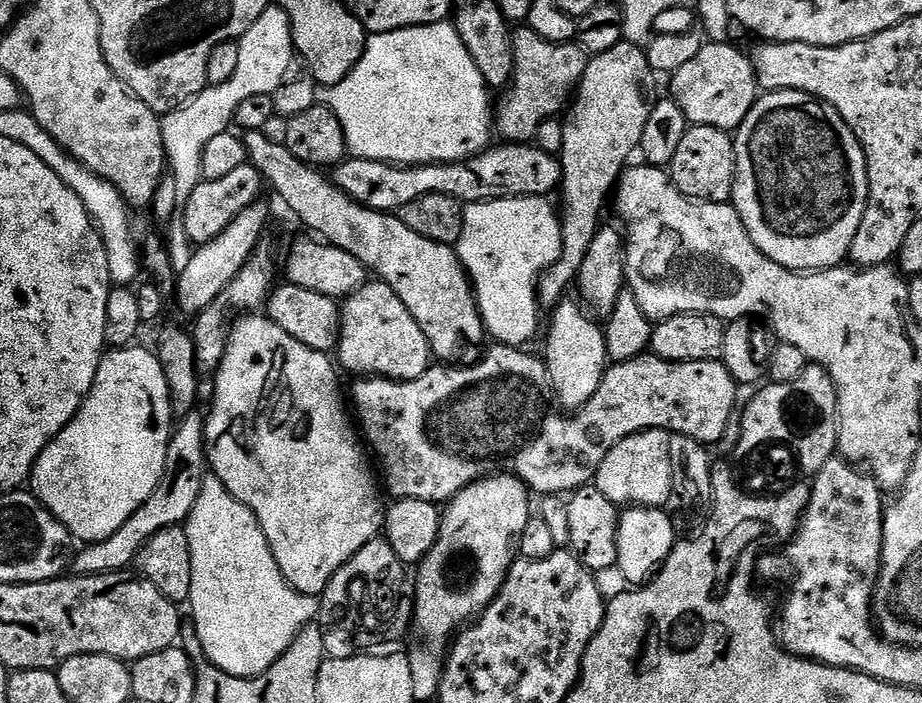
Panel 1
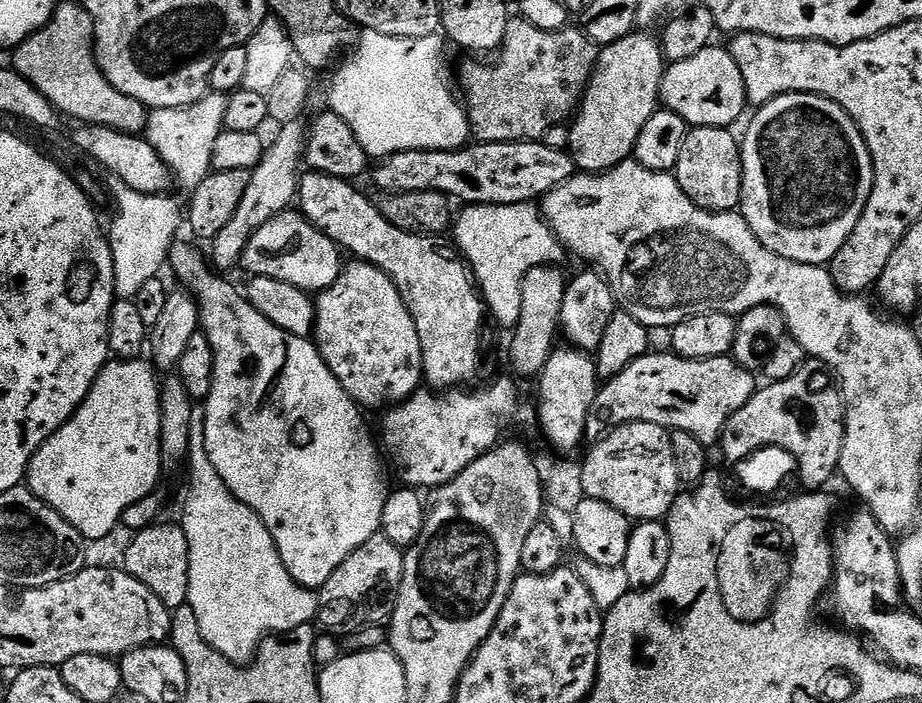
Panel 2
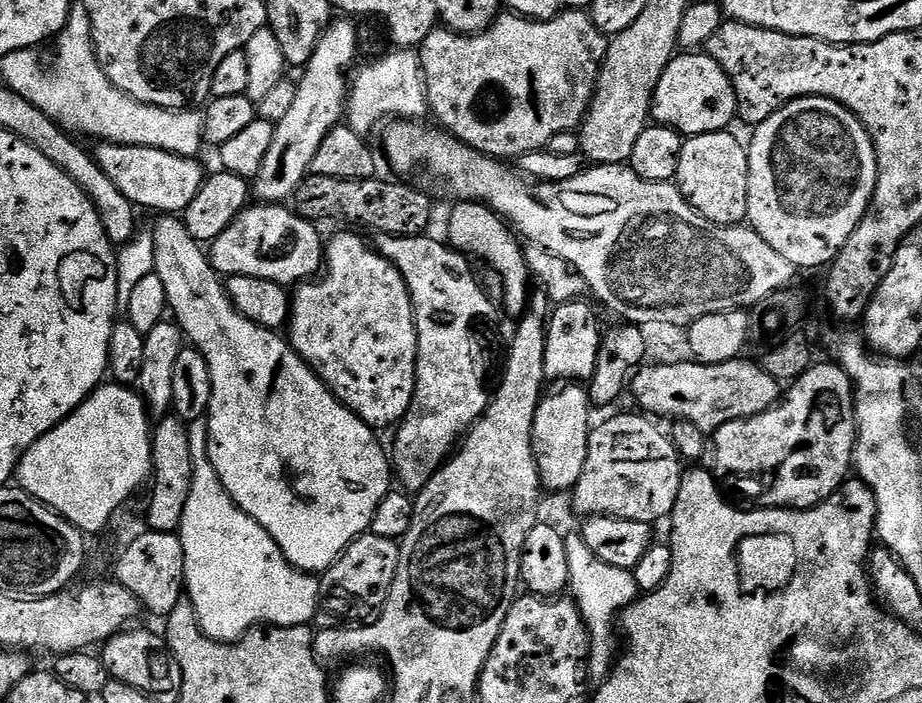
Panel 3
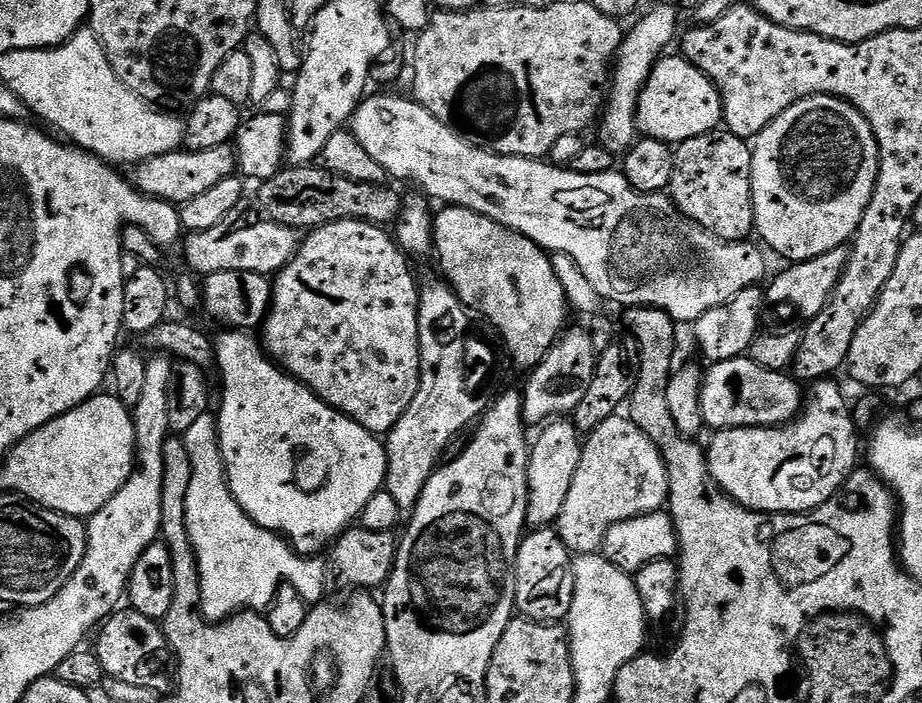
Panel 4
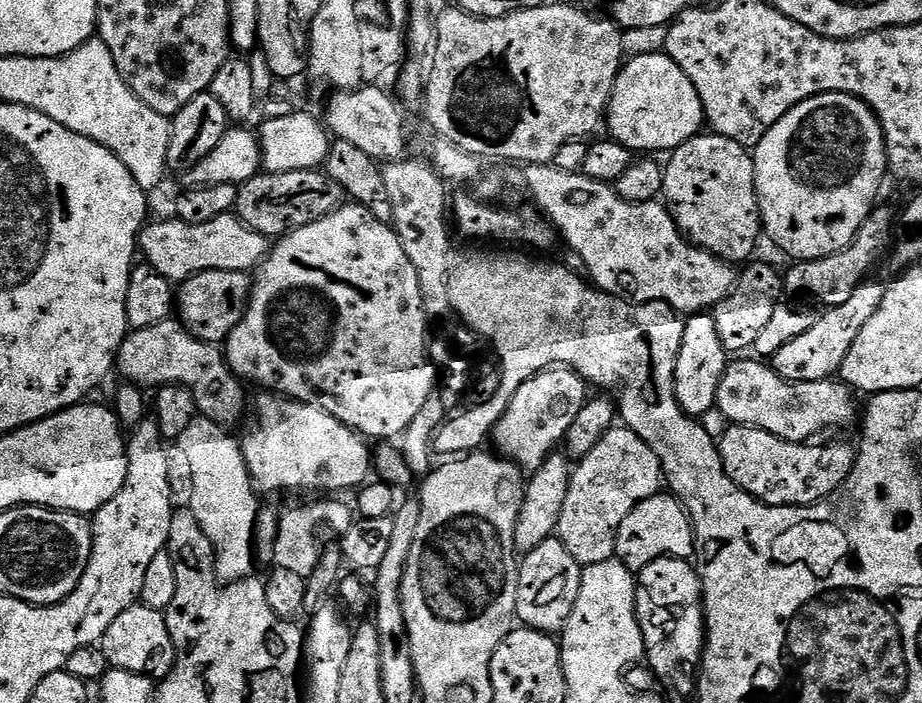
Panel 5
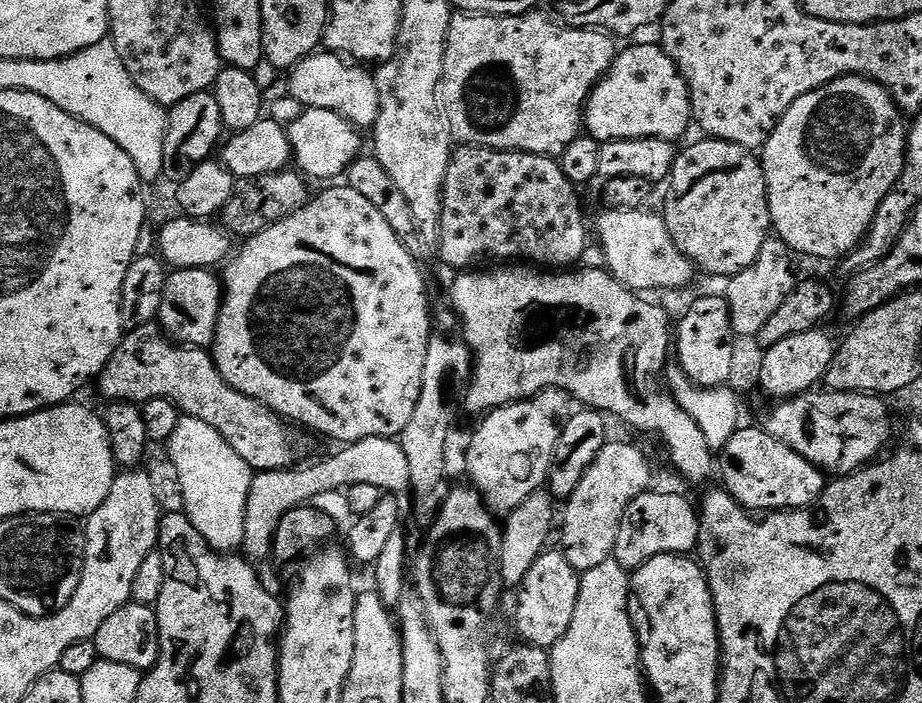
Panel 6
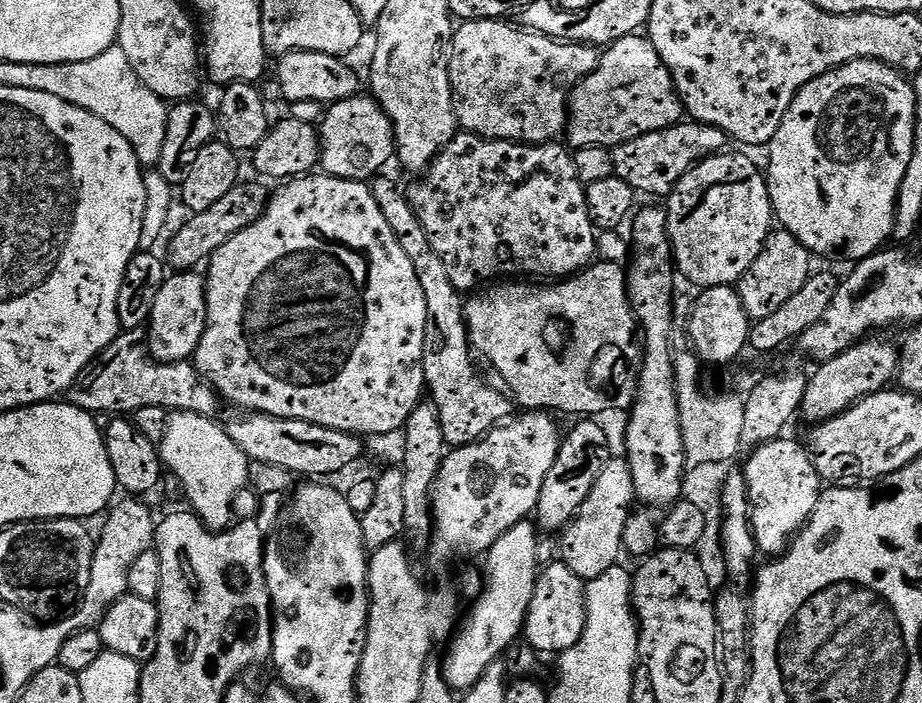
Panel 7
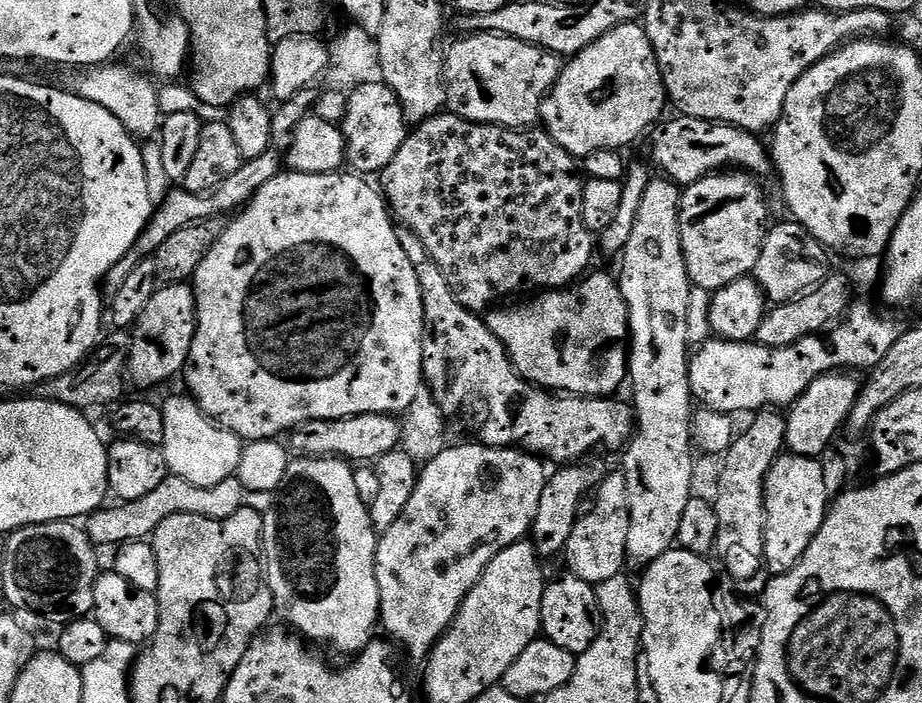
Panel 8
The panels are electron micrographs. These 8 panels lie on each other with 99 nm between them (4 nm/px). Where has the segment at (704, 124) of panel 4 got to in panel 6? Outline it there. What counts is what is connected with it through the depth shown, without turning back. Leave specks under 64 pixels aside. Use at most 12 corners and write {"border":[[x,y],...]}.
{"border":[[655,43],[617,55],[588,95],[601,144],[679,141],[688,84]]}

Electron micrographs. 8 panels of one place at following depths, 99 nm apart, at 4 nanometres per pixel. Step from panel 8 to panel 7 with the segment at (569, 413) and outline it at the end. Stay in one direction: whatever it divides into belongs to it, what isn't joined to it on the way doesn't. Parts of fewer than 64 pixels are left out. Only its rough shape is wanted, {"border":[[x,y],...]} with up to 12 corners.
{"border":[[370,187],[426,294],[424,383],[444,443],[478,444],[513,415],[480,377],[465,297],[405,189]]}

